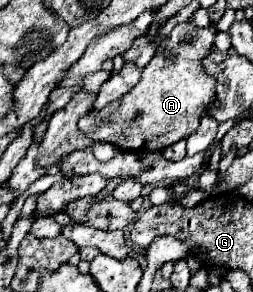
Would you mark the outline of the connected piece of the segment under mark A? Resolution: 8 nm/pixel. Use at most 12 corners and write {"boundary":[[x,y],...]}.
{"boundary":[[183,22],[143,80],[79,130],[135,152],[191,136],[215,100],[215,26]]}

